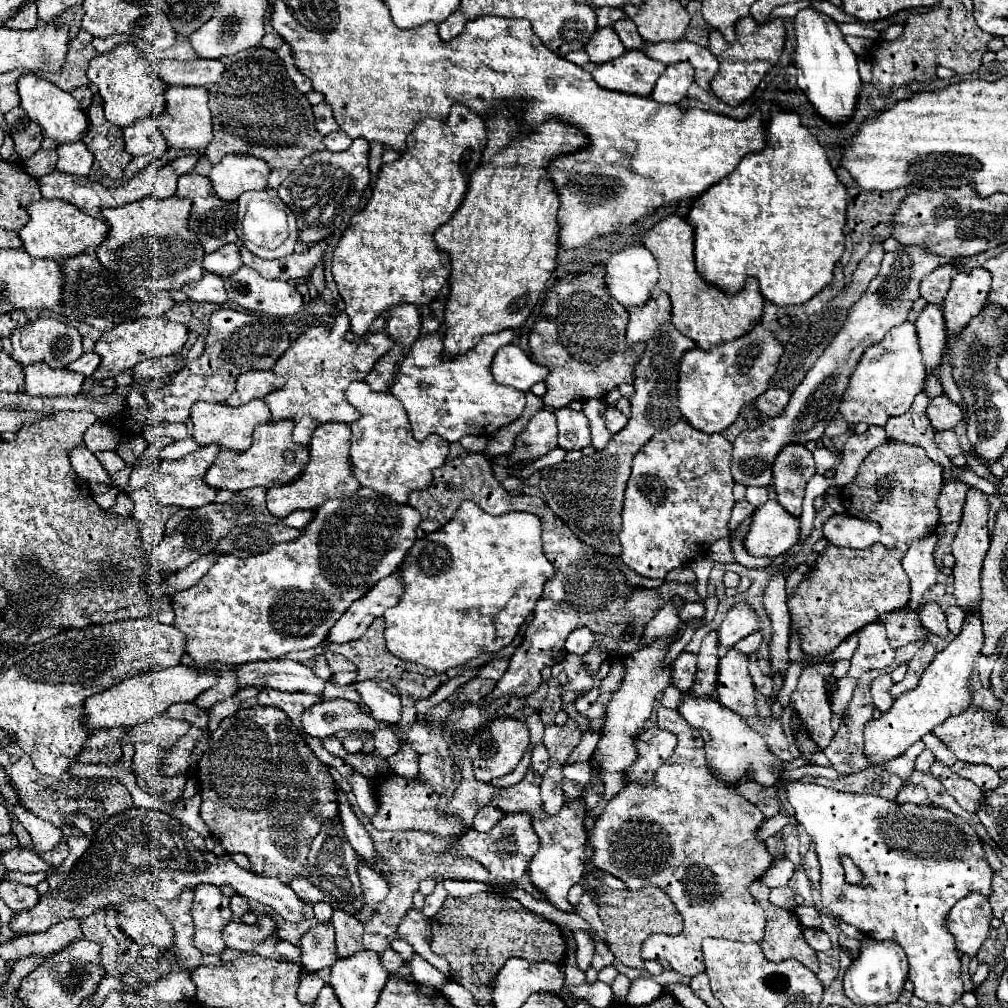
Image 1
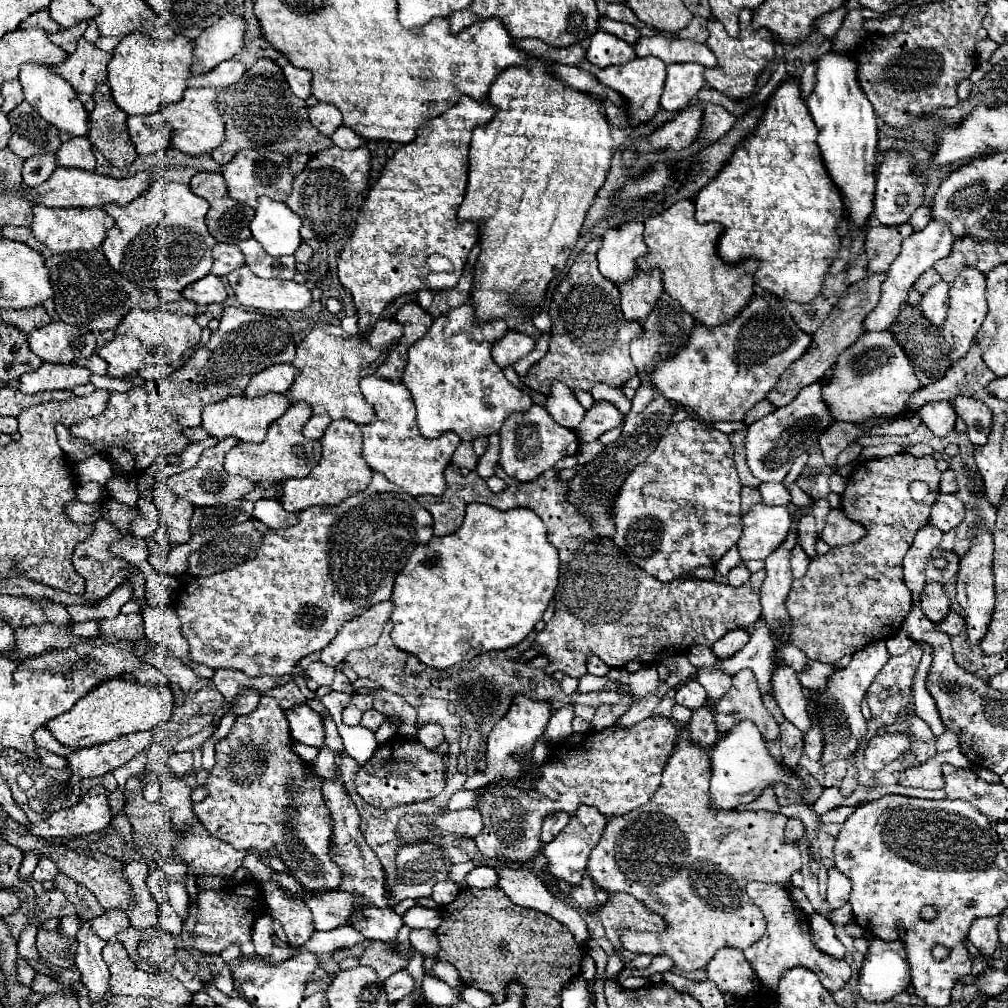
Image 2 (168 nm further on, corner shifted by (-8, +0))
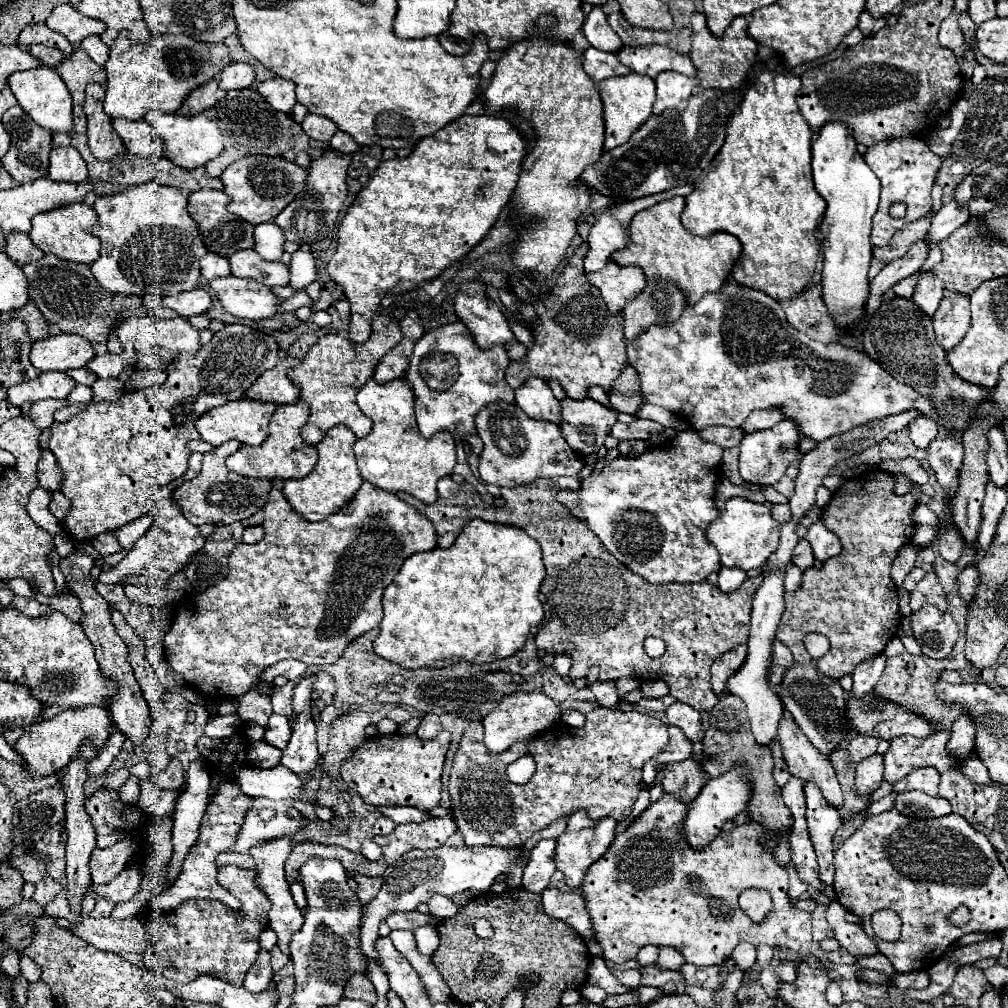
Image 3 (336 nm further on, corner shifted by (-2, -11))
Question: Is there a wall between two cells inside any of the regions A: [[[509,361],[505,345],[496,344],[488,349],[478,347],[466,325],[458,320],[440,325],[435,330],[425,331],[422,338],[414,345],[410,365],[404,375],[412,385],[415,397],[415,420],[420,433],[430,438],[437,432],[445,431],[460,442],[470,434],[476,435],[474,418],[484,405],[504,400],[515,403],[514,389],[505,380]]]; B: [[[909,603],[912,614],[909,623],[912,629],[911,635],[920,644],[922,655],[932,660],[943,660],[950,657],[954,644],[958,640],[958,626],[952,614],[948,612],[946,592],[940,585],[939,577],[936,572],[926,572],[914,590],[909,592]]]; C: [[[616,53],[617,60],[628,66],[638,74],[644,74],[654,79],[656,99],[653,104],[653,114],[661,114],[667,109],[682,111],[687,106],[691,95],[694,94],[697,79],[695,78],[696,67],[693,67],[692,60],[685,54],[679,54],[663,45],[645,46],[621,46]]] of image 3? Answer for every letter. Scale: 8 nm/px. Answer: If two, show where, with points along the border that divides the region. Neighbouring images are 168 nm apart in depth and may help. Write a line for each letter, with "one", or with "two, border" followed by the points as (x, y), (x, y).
A: one
B: two, border (913, 611), (927, 604), (935, 605), (941, 610), (946, 611)
C: two, border (694, 77), (672, 70), (665, 70), (660, 71), (653, 78)

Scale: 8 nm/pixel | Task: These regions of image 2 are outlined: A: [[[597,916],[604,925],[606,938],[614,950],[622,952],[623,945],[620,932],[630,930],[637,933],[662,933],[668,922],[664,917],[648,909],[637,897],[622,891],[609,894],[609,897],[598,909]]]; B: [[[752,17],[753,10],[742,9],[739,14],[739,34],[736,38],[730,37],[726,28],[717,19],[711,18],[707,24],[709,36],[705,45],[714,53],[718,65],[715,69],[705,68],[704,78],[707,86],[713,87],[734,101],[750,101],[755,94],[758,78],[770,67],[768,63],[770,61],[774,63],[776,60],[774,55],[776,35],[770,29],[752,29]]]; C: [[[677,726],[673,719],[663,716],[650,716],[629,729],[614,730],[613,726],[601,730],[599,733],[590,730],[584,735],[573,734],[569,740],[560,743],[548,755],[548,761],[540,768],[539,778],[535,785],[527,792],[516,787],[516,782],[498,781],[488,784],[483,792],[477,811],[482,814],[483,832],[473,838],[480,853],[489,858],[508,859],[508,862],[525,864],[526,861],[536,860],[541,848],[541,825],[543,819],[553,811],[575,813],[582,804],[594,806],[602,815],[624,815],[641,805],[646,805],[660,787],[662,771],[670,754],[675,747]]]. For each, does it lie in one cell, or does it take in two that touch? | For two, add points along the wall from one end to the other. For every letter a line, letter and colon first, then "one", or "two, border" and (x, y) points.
A: one
B: one
C: one

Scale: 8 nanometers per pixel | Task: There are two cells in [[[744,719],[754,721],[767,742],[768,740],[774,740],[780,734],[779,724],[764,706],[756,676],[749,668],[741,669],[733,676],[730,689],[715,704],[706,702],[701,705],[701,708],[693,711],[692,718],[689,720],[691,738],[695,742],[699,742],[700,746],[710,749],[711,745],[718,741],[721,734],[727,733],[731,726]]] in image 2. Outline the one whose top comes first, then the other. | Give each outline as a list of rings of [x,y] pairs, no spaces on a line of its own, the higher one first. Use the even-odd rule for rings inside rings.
[[[741,669],[733,676],[730,689],[715,703],[715,710],[720,735],[744,719],[754,721],[767,742],[780,734],[779,724],[762,702],[752,669]]]
[[[706,702],[701,705],[701,708],[693,711],[692,718],[689,720],[691,738],[704,748],[710,749],[720,736],[715,715],[715,704]]]

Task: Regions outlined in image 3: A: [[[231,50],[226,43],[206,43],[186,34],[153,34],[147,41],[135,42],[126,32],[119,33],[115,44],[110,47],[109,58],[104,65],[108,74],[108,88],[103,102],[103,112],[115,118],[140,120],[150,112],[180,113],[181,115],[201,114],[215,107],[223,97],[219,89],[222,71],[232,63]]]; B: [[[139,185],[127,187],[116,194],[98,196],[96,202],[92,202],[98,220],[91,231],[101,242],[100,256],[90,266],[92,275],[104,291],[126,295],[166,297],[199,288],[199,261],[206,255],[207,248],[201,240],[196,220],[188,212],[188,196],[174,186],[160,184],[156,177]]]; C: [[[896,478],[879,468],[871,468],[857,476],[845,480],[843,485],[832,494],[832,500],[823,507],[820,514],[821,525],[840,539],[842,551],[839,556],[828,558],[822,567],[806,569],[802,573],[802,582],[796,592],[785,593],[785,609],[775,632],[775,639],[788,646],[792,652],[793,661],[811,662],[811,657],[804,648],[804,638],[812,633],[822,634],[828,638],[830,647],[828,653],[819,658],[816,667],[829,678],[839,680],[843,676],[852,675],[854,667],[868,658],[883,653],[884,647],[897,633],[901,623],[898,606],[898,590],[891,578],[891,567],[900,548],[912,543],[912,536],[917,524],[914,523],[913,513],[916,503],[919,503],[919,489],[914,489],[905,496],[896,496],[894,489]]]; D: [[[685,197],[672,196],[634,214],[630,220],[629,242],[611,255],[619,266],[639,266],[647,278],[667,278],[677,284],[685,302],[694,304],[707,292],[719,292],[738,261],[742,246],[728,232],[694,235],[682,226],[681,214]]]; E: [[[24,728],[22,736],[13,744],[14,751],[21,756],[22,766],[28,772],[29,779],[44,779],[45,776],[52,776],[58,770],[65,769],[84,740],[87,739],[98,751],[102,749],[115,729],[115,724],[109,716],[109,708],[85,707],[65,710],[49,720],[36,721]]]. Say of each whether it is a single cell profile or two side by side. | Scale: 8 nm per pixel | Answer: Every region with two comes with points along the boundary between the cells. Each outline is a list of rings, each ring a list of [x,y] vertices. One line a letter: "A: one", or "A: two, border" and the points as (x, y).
A: two, border (218, 81), (213, 79), (198, 87), (182, 102), (178, 111)
B: one
C: one
D: one
E: one

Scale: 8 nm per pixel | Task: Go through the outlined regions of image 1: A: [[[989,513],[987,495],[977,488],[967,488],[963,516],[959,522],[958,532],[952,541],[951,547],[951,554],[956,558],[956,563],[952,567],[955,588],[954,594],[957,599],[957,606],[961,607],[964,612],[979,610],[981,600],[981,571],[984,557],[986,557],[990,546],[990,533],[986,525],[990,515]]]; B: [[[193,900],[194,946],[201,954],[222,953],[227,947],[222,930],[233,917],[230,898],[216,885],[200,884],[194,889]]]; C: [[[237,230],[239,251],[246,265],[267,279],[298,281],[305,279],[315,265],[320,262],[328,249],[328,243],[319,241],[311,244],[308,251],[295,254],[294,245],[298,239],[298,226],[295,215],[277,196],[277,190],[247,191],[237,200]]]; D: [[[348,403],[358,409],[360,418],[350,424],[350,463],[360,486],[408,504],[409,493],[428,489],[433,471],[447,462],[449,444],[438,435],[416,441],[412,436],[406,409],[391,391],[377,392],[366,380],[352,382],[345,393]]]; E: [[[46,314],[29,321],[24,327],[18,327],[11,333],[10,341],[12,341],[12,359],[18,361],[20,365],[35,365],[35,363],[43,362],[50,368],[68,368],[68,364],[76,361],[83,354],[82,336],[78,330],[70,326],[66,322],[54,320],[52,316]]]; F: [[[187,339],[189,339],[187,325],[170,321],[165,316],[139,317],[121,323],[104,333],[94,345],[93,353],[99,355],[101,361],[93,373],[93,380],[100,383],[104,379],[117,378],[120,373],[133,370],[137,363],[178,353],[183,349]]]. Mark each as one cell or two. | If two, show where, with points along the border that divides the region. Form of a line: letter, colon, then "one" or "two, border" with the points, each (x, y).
A: one
B: one
C: two, border (240, 245), (245, 246), (260, 258), (266, 259), (281, 258), (293, 252)
D: one
E: one
F: one

